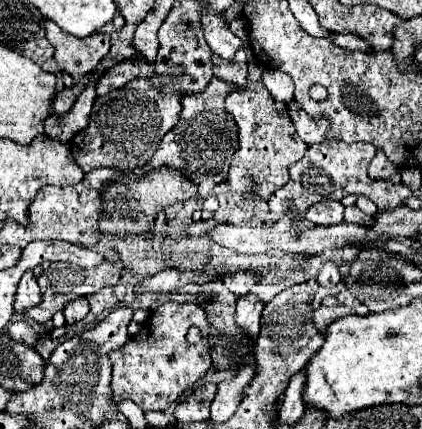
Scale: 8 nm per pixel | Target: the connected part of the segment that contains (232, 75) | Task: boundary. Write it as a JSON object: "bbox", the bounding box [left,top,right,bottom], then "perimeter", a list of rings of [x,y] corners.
{"bbox":[213,49,249,85],"perimeter":[[[241,49],[237,53],[237,59],[233,61],[227,61],[227,59],[217,59],[215,57],[215,63],[221,63],[221,65],[213,65],[213,71],[217,77],[225,79],[225,81],[231,81],[235,85],[245,85],[245,79],[247,79],[247,59],[249,59],[249,51],[247,49]]]}

